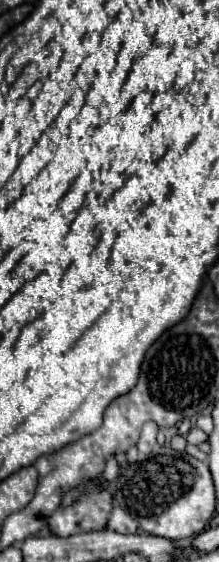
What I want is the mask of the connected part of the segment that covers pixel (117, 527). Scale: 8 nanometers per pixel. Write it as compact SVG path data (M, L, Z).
M114 507L108 519L108 529L116 531L116 533L136 533L138 531L138 523L120 507Z

